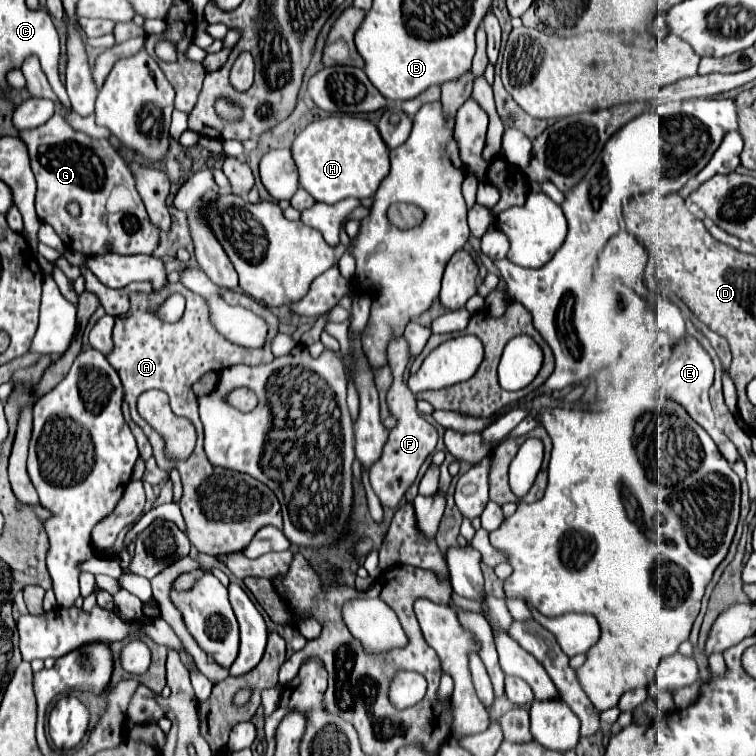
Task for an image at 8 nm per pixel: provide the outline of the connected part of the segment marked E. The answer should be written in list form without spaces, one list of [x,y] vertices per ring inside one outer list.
[[[685,337],[685,343],[677,345],[673,349],[671,359],[669,359],[669,399],[675,401],[675,403],[679,403],[681,407],[685,407],[685,411],[691,415],[691,419],[697,421],[713,437],[713,441],[719,447],[721,455],[729,463],[735,463],[739,459],[739,453],[737,453],[735,445],[731,443],[731,439],[723,431],[719,431],[715,427],[715,413],[713,413],[709,397],[707,397],[707,391],[709,391],[711,385],[713,385],[713,363],[711,363],[711,357],[699,345],[697,339]]]

